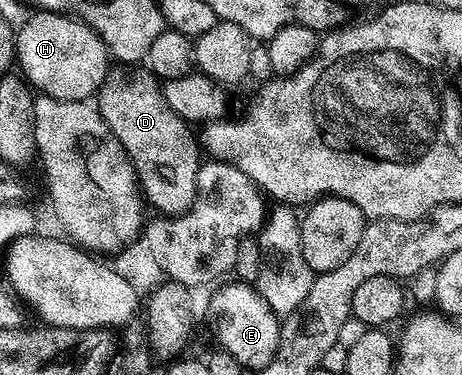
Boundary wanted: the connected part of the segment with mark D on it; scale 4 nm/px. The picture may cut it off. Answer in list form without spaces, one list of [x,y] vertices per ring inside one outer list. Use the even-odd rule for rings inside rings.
[[[150,71],[143,73],[131,73],[124,81],[119,81],[115,86],[104,88],[97,101],[99,114],[113,135],[125,147],[127,157],[135,165],[135,174],[139,180],[139,188],[145,198],[146,204],[151,205],[160,214],[171,219],[180,215],[190,214],[194,209],[199,191],[199,167],[201,164],[201,145],[191,134],[192,126],[184,121],[182,117],[166,105],[163,98],[163,87],[159,78],[152,75]]]

